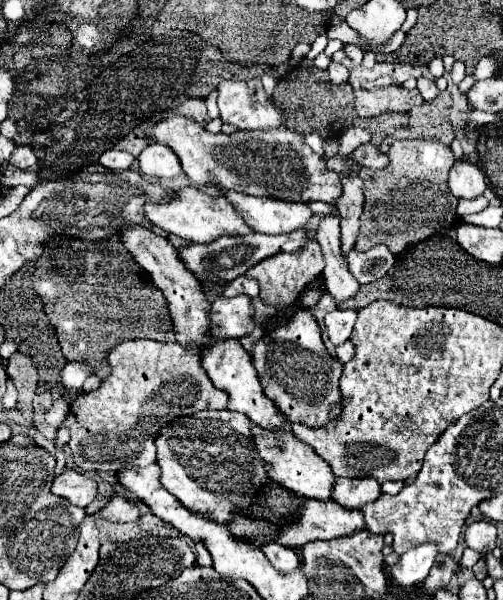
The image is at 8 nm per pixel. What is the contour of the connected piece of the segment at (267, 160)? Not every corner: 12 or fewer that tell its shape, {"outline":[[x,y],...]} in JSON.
{"outline":[[145,129],[193,185],[335,203],[337,173],[289,129]]}

